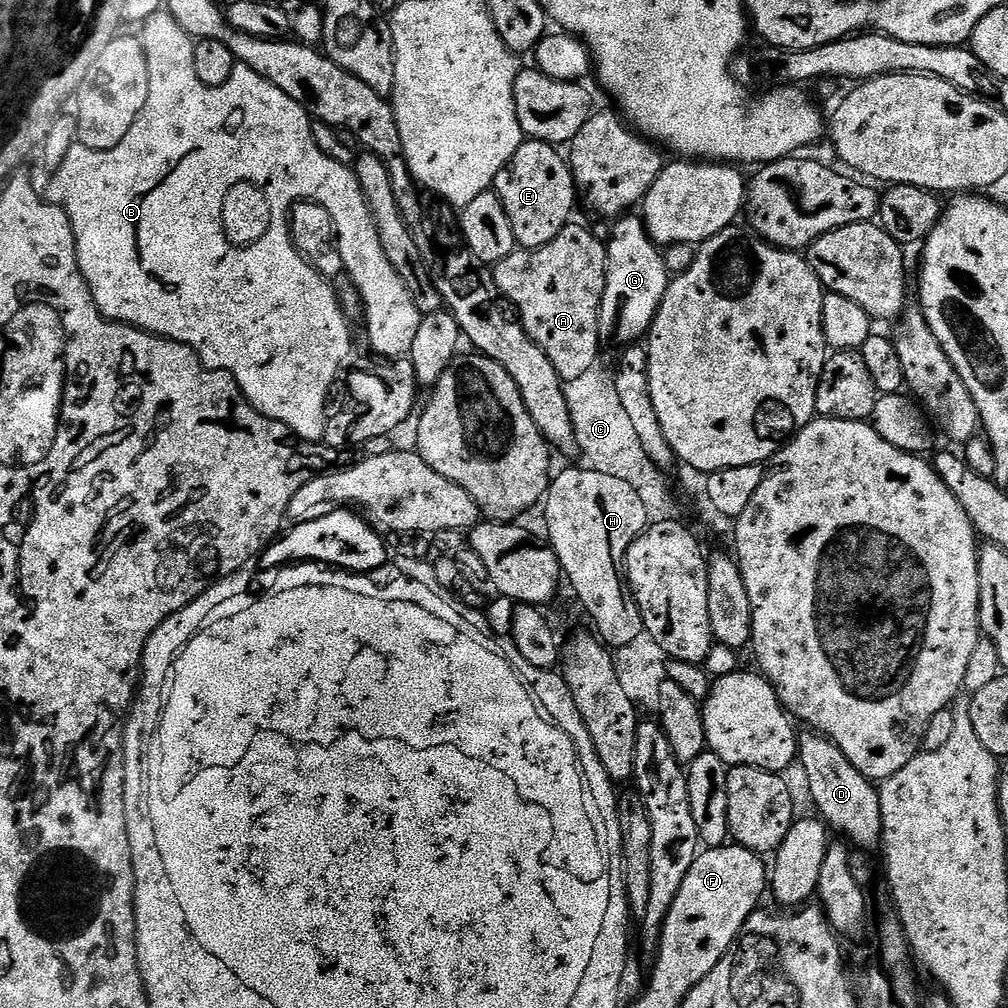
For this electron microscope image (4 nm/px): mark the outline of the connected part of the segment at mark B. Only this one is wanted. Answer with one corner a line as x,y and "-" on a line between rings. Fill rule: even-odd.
167,10
154,13
143,22
142,29
144,29
142,41
150,80
145,108
138,114
137,120
130,126
129,133
122,142
112,150
90,150
80,143
73,143
73,148
61,158
60,165
57,166
56,173
48,184
46,199
48,203
57,204
59,208
64,209
64,213
70,218
82,278
90,286
92,301
98,306
104,319
114,320
117,324
129,324
132,328
153,332
156,336
165,336
167,340
190,346
190,350
194,350
194,354
205,369
229,372
238,382
244,397
254,406
254,410
266,414
266,418
274,418
274,422
282,422
282,426
286,426
301,440
323,441
332,383
341,375
343,368
340,367
348,356
352,336
344,325
344,312
340,309
335,294
332,293
333,285
324,279
292,244
289,228
289,212
292,206
300,201
312,201
329,212
335,228
335,243
344,263
343,271
347,275
352,275
352,280
356,283
365,306
368,307
368,340
372,343
373,350
380,355
377,357
407,357
414,346
414,334
418,334
422,313
418,310
418,306
414,306
414,298
410,298
410,290
406,290
406,282
402,282
394,266
390,266
390,258
386,258
386,250
382,250
376,223
370,214
368,204
364,201
362,186
356,180
355,171
349,165
328,157
319,149
318,143
314,142
311,129
314,120
307,107
294,102
294,98
290,98
290,94
282,94
282,90
278,90
274,82
266,82
262,74
254,74
250,66
241,63
237,63
236,69
232,71
230,78
226,78
226,82
222,82
222,86
211,88
198,82
198,74
194,74
195,43
192,37
186,34
186,30
182,30
182,26
174,22
174,18
-
252,184
256,188
269,187
264,192
264,204
268,207
264,220
268,225
253,244

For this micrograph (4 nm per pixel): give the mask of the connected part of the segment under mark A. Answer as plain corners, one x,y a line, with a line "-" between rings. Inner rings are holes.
569,222
566,227
546,246
541,248
521,248
510,253
502,262
492,268
496,285
501,297
508,300
520,311
519,323
523,324
526,334
554,362
561,380
579,378
594,366
600,356
600,312
604,303
606,278
608,277
608,250
605,241
599,240
588,228
577,222

